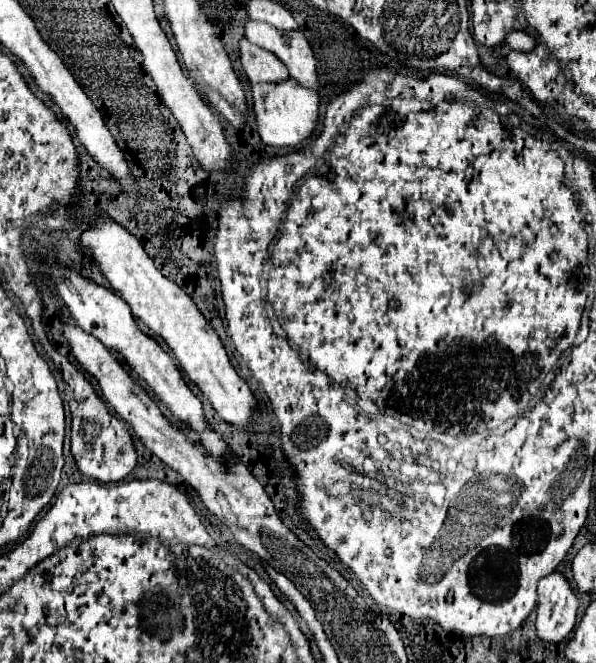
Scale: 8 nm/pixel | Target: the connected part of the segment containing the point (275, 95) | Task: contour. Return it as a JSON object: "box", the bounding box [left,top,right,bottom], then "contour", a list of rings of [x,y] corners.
{"box":[252,78,320,148],"contour":[[[294,78],[280,84],[252,86],[252,104],[258,124],[258,134],[272,148],[300,148],[316,130],[320,98],[314,90],[306,90]]]}

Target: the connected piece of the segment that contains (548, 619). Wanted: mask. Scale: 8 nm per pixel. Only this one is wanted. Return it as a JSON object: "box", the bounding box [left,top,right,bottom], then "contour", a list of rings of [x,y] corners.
{"box":[536,572,578,642],"contour":[[[554,572],[538,582],[536,634],[542,642],[564,642],[576,624],[576,610],[578,600],[560,572]]]}

